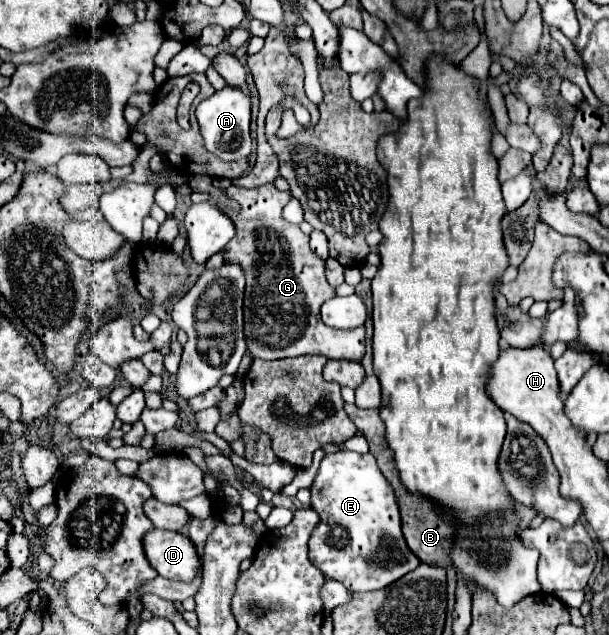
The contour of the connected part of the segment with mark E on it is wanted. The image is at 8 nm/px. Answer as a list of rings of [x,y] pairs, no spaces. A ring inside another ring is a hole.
[[[358,452],[326,454],[310,490],[312,490],[312,508],[320,514],[320,524],[316,526],[308,542],[310,562],[326,578],[342,582],[350,592],[374,592],[390,586],[392,582],[412,572],[420,564],[420,560],[412,554],[412,550],[406,546],[406,540],[402,536],[400,510],[398,510],[394,488],[390,488],[390,482],[382,476],[370,452],[368,454],[358,454]]]

